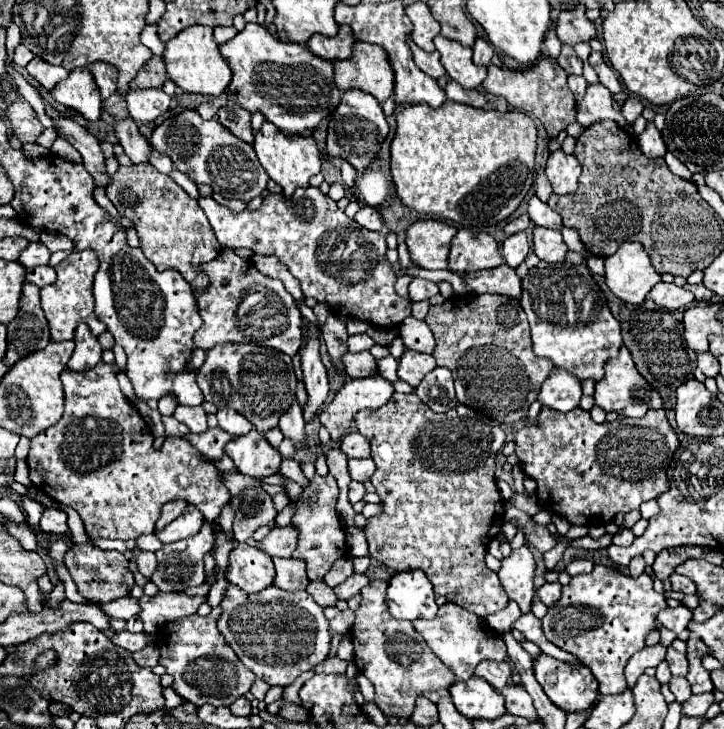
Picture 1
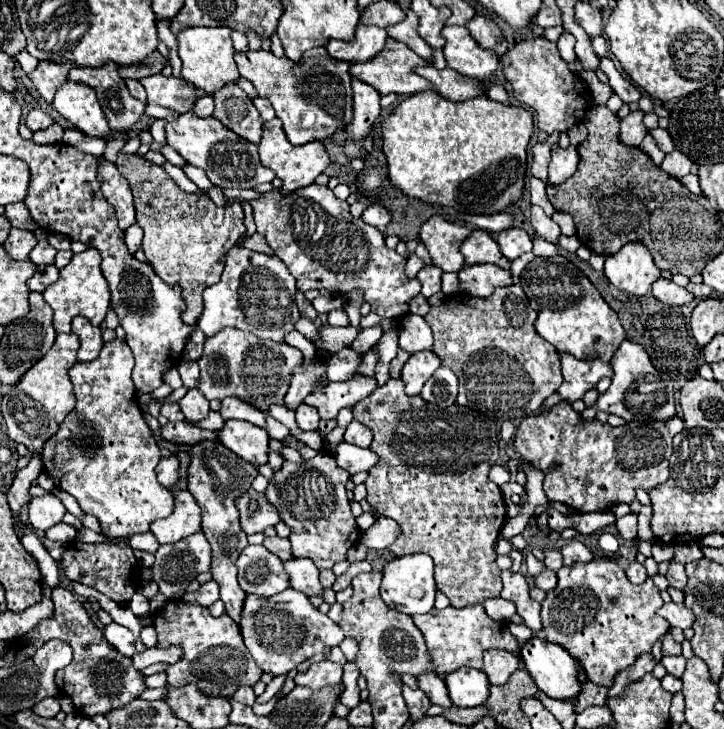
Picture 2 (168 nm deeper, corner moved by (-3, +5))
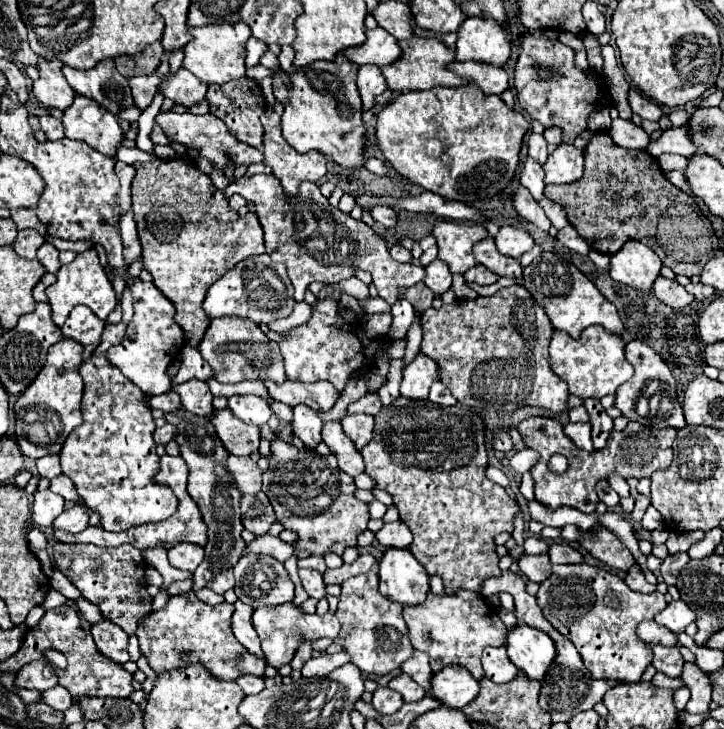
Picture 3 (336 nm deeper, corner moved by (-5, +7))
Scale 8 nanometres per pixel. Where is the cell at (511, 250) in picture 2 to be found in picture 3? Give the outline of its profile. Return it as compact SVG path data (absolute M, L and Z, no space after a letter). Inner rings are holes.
M503 226L499 228L497 236L495 236L495 244L497 250L509 258L521 258L521 254L525 254L527 250L533 248L533 238L515 226Z

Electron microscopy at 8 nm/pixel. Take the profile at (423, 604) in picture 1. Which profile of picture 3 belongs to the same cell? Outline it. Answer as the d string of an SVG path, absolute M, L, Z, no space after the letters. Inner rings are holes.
M389 548L379 560L379 592L399 604L421 604L429 590L429 574L405 548Z

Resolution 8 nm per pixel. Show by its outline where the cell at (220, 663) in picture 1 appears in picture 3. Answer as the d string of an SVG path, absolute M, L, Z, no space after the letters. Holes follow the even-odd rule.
M195 592L171 596L165 608L155 610L143 618L135 636L139 640L139 648L145 654L149 666L155 672L183 668L191 662L203 662L205 668L219 680L235 680L243 674L263 676L265 662L251 656L243 646L239 646L237 638L231 632L231 616L233 604L217 604L209 606L201 602Z

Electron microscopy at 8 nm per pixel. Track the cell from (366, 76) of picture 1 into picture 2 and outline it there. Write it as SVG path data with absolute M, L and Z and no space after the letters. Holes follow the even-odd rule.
M389 36L387 42L385 42L383 52L379 52L379 56L375 56L373 60L367 60L367 62L351 64L351 76L371 84L383 96L389 94L389 92L395 92L395 94L415 94L419 90L429 90L431 88L431 84L427 80L423 80L421 76L417 76L413 72L415 66L425 66L425 64L427 62L423 62L411 48L407 48L403 42L397 42L395 38Z

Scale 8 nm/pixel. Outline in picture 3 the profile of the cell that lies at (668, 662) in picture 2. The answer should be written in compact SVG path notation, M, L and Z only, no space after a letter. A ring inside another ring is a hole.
M653 644L651 650L653 650L651 664L655 666L657 672L663 672L663 674L667 674L671 678L677 678L681 674L681 670L683 670L683 658L681 658L677 646L667 648L667 646Z

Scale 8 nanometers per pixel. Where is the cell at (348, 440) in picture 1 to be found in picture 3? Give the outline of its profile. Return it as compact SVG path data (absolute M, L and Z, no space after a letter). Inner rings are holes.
M347 414L341 418L341 426L345 434L355 442L357 450L361 450L373 434L373 416L369 414Z

